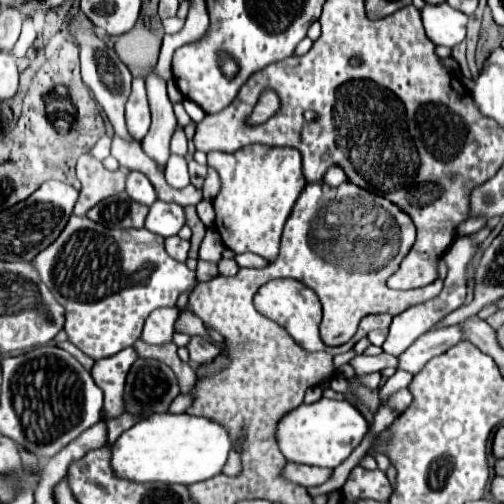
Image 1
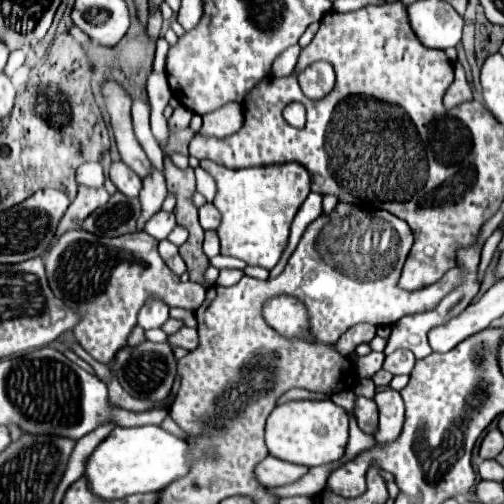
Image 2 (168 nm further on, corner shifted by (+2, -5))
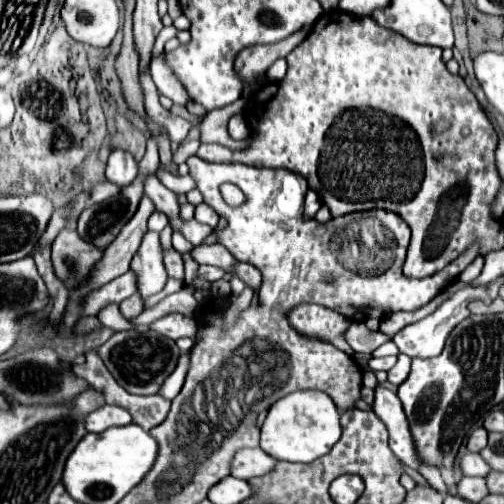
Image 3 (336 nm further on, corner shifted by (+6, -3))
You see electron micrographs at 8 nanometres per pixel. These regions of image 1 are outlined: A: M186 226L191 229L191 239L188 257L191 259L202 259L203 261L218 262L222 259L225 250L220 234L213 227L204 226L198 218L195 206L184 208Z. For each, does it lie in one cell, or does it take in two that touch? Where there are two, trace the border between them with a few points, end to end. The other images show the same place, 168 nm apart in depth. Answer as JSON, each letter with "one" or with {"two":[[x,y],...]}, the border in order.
{"A":{"two":[[208,227],[198,247],[199,258]]}}

